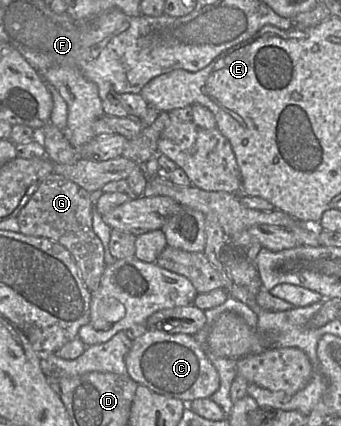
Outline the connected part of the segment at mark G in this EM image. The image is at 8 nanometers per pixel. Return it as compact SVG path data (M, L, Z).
M52 173L38 182L35 192L17 216L20 233L50 239L72 254L90 292L99 286L106 265L102 241L93 230L93 207L90 192L66 177Z

